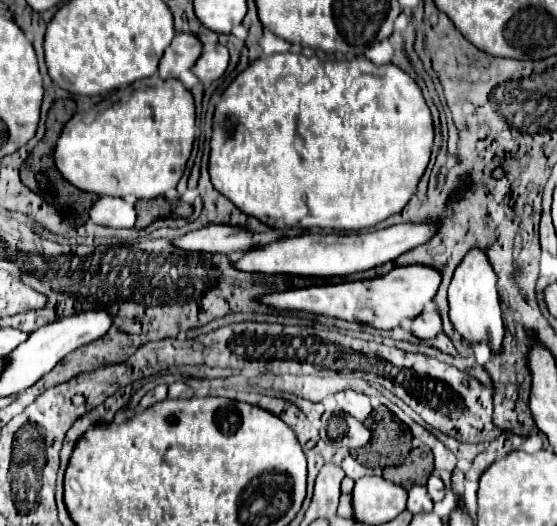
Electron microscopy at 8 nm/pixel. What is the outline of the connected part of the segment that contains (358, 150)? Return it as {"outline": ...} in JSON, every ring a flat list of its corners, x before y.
{"outline":[[276,53,252,61,222,93,214,119,212,119,212,141,210,141,210,181,216,191,230,199,240,211,256,217,258,221,276,227,276,229,340,229,340,231,358,231,374,227,380,221,388,219,394,213,400,213,402,207,410,201,412,191,416,189,420,177,426,171,434,143,432,115,422,97,420,87,414,79,398,69,396,65,374,65,368,57,356,57,352,61,320,61,318,57,306,57,302,53]]}

